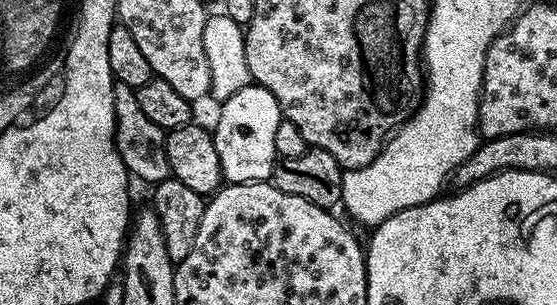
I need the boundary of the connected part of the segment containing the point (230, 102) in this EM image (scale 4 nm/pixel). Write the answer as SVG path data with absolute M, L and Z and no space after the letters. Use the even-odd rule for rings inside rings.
M245 85L236 95L221 102L222 114L212 125L216 155L220 155L223 178L231 185L243 185L249 181L270 181L274 175L276 151L276 127L284 119L276 103L276 95L262 85Z

